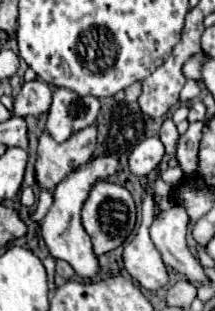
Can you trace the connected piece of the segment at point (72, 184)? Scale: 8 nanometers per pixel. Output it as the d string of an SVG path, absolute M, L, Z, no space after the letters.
M92 157L86 165L80 165L78 169L74 169L74 173L70 173L70 177L66 177L64 181L60 181L52 191L52 197L54 197L54 203L50 207L50 211L46 213L42 225L40 225L40 231L42 231L42 237L46 241L46 247L50 251L50 255L54 259L64 259L68 261L74 271L80 275L80 277L94 277L96 271L98 271L98 259L92 251L92 243L90 243L90 237L88 233L84 231L82 227L82 221L80 221L80 211L82 211L82 205L84 201L88 199L92 187L100 181L100 179L106 179L114 173L118 173L120 169L120 161L116 157Z

